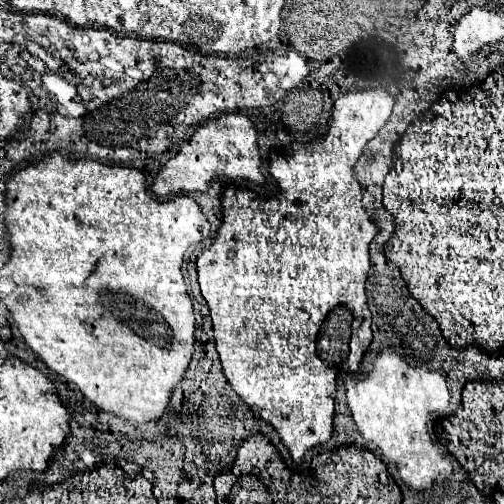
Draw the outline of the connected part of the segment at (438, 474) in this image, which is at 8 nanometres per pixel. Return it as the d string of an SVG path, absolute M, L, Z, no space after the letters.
M385 350L377 356L369 378L349 374L345 378L345 386L349 410L361 436L373 442L385 458L395 462L401 480L411 490L423 492L439 480L451 480L453 466L443 454L439 454L439 450L435 450L431 438L433 422L443 416L439 410L449 408L449 390L443 374L413 368L401 354Z

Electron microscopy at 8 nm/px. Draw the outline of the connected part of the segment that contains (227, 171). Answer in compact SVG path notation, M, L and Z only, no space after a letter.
M229 114L199 126L189 142L181 146L177 156L173 156L159 172L151 190L155 196L163 200L171 200L173 196L181 196L187 190L207 190L209 182L215 178L227 180L249 180L259 186L265 186L265 178L261 174L261 154L257 144L257 130L253 130L253 122L243 114Z

